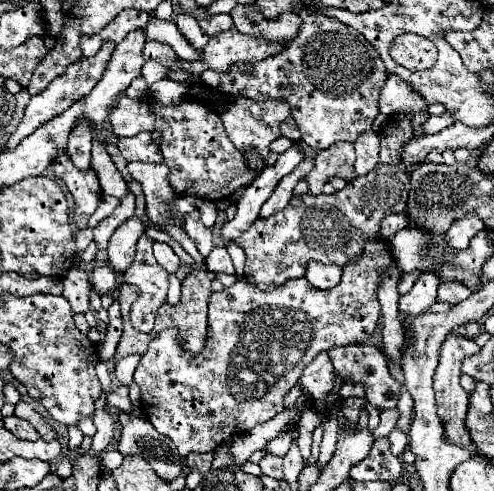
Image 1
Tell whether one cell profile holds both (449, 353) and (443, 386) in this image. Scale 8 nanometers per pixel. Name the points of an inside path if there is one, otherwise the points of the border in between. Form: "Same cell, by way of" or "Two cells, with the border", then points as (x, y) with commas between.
Same cell, by way of (447, 370)

